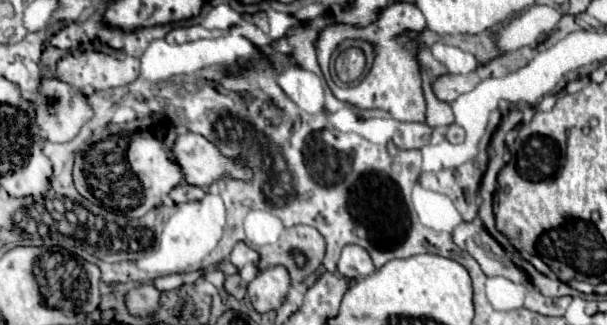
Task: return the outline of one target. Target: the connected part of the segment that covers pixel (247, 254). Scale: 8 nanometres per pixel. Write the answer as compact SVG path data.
M238 242L232 252L230 252L230 262L236 266L236 268L242 268L246 264L256 264L258 262L258 254L248 248L244 242Z

